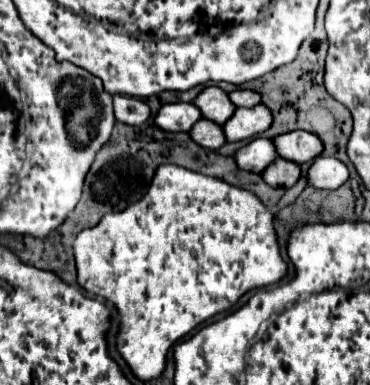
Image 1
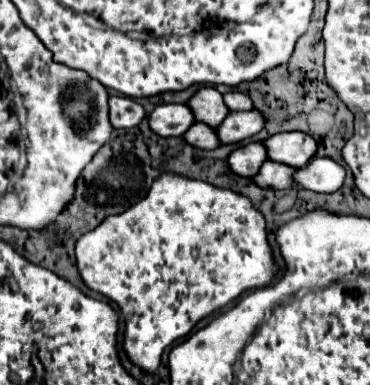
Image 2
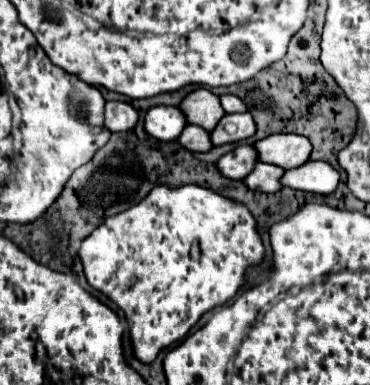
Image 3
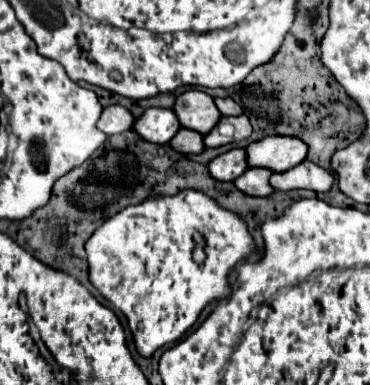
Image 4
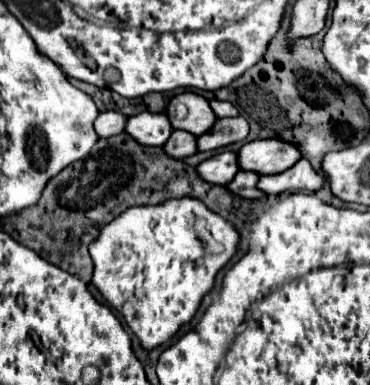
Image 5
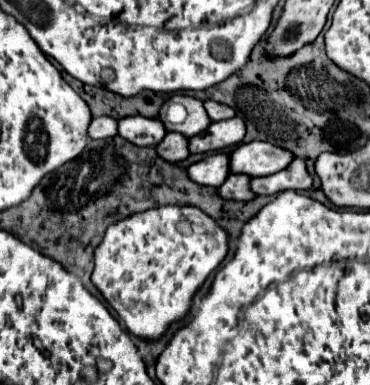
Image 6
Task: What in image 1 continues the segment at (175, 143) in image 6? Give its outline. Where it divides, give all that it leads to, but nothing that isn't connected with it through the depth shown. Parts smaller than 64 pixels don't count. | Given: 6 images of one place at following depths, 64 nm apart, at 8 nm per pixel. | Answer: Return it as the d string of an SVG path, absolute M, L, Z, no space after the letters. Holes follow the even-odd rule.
M198 120L198 124L194 124L194 128L190 130L190 136L204 148L210 150L220 150L226 144L226 134L222 130L220 124L214 124L212 120Z

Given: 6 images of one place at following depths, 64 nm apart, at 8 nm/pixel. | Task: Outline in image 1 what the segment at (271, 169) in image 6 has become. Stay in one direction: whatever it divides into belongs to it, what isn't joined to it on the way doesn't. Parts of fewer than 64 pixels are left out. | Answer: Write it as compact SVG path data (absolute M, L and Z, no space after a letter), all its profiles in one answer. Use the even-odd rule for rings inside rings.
M294 130L294 132L286 132L274 138L274 144L280 152L280 158L292 160L296 164L306 164L314 158L318 158L324 150L322 140L306 130Z

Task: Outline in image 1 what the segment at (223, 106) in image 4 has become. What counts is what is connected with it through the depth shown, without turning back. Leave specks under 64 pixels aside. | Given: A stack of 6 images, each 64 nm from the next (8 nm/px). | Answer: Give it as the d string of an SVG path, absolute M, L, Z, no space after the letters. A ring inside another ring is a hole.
M234 90L234 92L230 92L230 100L236 106L248 106L250 108L250 106L260 104L262 96L258 92L254 92L254 90Z

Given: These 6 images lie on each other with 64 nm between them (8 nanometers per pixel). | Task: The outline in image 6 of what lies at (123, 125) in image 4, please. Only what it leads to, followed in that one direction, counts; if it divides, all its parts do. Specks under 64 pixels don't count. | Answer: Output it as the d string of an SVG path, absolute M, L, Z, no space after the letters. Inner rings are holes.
M100 116L94 118L90 128L88 128L88 136L92 136L92 140L98 138L114 138L118 134L118 120L112 116Z

